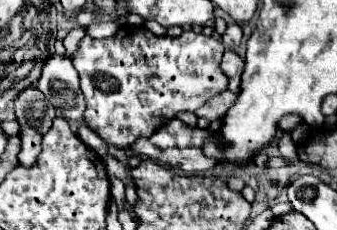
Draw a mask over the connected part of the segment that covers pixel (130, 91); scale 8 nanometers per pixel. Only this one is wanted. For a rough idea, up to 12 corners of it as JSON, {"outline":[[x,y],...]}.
{"outline":[[122,25],[72,53],[114,147],[228,89],[226,47]]}

